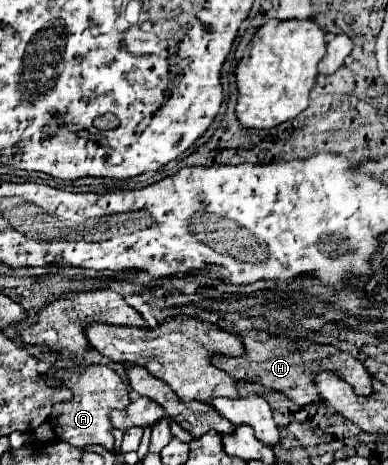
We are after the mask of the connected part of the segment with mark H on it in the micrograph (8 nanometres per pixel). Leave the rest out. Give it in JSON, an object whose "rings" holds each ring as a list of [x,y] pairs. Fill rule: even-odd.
{"rings":[[[248,332],[242,334],[242,342],[246,346],[246,352],[238,358],[232,356],[216,356],[212,358],[214,366],[220,370],[226,370],[228,376],[244,382],[258,382],[266,386],[268,390],[282,392],[288,400],[296,402],[298,406],[308,406],[322,402],[318,388],[314,384],[316,374],[320,372],[334,372],[338,374],[344,382],[348,382],[356,394],[360,396],[370,396],[372,390],[372,378],[362,366],[360,360],[354,356],[340,352],[334,346],[322,346],[312,340],[290,340],[290,338],[278,338],[270,336],[266,332]]]}

